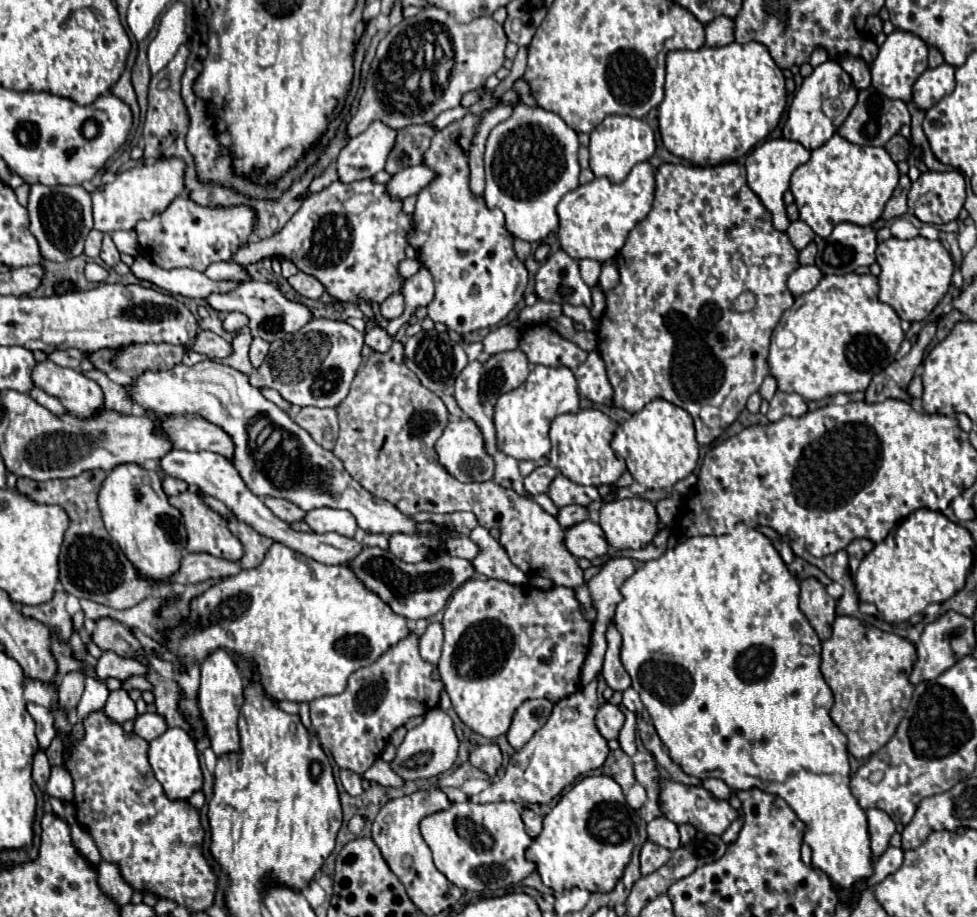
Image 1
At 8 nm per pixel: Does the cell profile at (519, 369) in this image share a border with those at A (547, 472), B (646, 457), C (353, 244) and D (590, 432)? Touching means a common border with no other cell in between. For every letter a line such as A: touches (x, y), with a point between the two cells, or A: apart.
A: apart
B: apart
C: apart
D: apart

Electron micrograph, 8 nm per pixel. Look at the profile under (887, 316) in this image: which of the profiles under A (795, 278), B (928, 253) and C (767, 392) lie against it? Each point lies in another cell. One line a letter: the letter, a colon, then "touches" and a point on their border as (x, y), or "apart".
A: touches (810, 289)
B: touches (886, 303)
C: touches (775, 381)

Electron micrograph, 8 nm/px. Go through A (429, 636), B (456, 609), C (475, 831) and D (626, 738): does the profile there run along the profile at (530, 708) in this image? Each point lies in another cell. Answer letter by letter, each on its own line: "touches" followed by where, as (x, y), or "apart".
A: apart
B: touches (522, 703)
C: apart
D: apart

